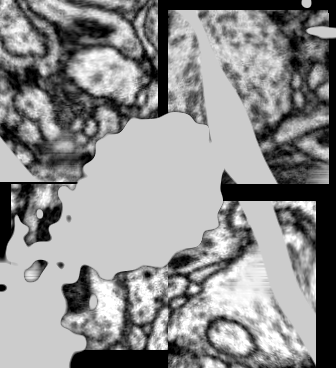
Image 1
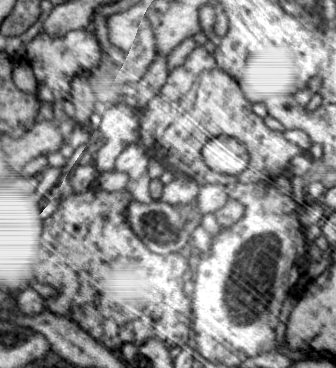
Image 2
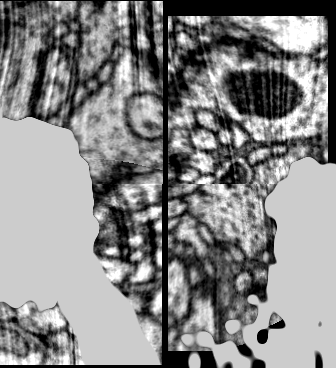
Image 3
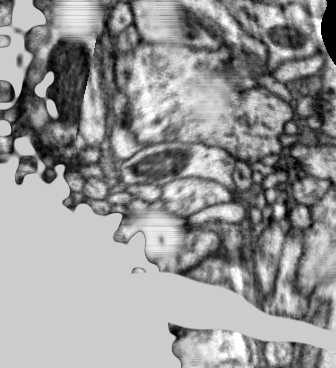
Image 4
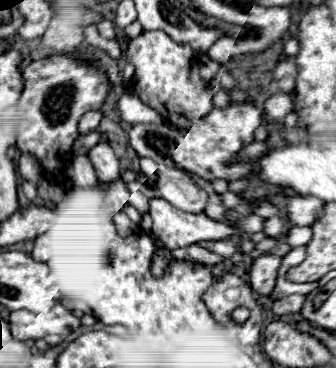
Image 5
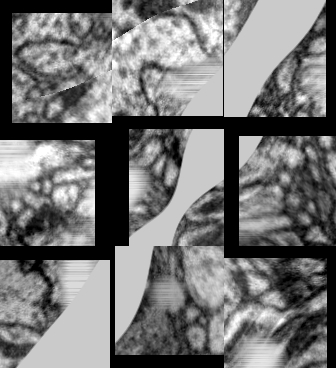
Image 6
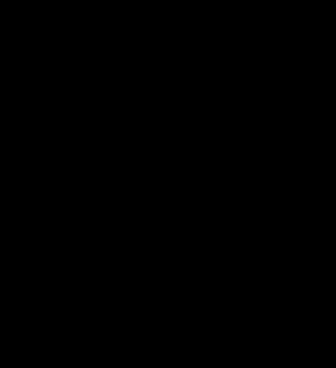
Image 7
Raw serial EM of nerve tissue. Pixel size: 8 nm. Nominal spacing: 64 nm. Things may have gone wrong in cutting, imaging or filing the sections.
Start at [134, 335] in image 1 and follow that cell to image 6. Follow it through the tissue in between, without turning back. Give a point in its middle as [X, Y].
[197, 336]

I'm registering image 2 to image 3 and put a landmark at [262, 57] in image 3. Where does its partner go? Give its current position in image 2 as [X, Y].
[289, 285]

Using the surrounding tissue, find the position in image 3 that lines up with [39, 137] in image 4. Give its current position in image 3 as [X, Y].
[206, 58]

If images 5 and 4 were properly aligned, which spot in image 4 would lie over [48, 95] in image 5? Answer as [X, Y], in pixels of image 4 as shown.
[58, 63]

